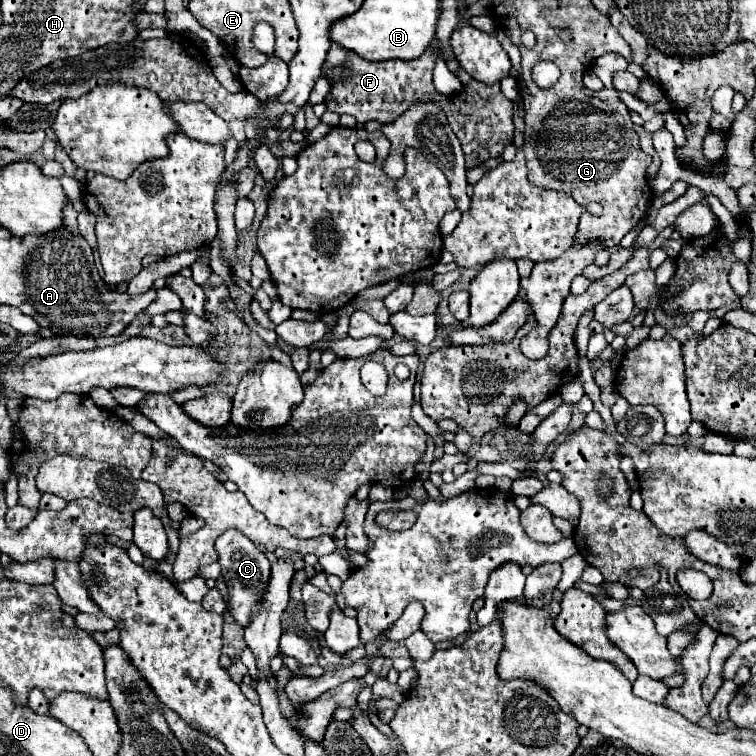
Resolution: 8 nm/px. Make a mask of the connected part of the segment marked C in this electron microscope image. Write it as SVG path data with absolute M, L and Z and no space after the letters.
M236 530L220 534L214 548L218 552L222 576L226 578L226 584L228 584L228 590L230 590L230 614L240 626L246 626L250 622L252 612L256 612L260 600L264 598L268 576L270 576L270 562L254 546L254 542L250 538L246 538L242 532L236 532Z

